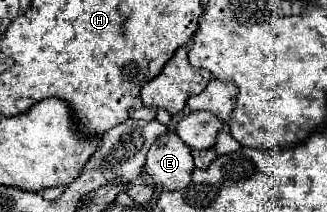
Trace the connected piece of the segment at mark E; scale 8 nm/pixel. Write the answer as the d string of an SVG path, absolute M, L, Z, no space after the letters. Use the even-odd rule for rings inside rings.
M167 132L149 148L143 170L163 190L181 190L191 182L195 170L191 148L175 132Z

